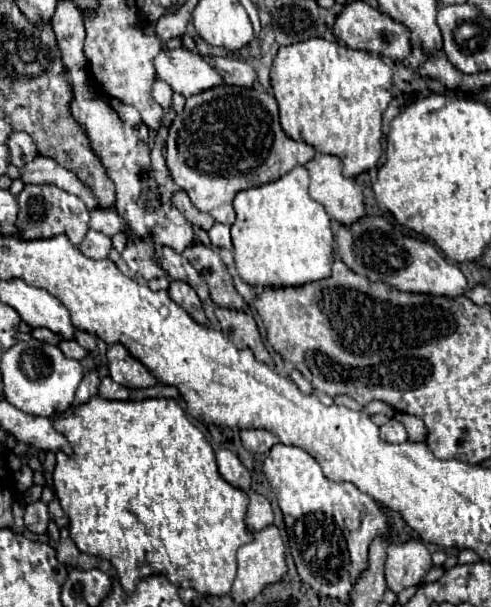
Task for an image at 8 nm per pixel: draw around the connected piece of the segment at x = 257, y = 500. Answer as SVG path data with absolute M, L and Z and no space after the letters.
M251 494L249 496L249 508L247 508L247 524L249 530L257 532L265 526L269 526L273 522L273 510L267 498L259 496L259 494Z

